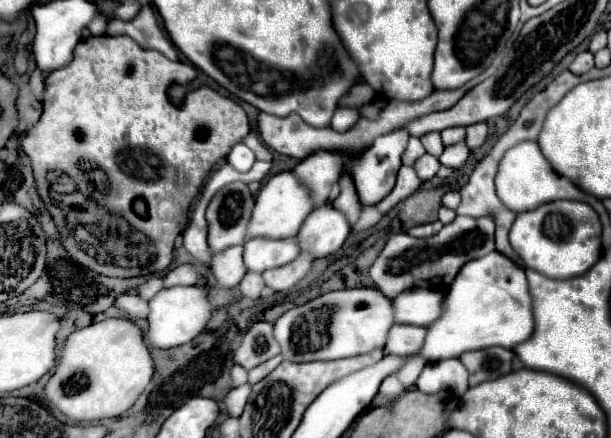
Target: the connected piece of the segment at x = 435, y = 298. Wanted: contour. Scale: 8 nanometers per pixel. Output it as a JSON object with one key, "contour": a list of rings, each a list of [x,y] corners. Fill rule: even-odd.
{"contour":[[[410,288],[408,292],[400,292],[400,296],[392,298],[394,320],[400,324],[426,326],[440,314],[444,294],[426,290],[426,288]]]}

